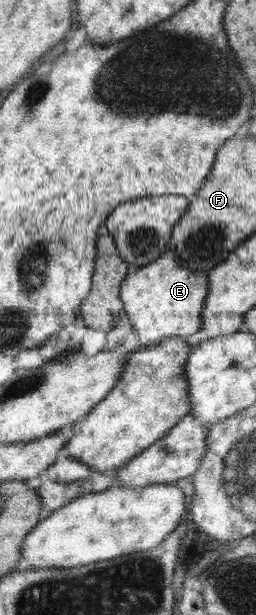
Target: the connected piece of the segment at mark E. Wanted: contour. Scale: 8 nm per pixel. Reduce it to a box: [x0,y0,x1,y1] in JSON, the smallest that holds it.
[120,249,208,347]

